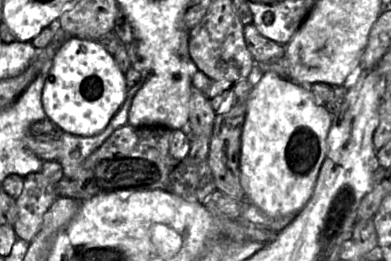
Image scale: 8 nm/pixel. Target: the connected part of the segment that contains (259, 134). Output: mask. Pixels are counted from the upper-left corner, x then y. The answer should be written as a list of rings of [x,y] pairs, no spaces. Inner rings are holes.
[[[275,72],[262,73],[259,81],[255,84],[248,97],[247,113],[241,135],[240,174],[241,184],[245,191],[245,200],[257,206],[264,213],[271,217],[295,217],[306,205],[313,193],[318,174],[326,157],[327,136],[332,122],[333,116],[327,111],[326,107],[322,106],[315,100],[314,96],[309,90],[309,87],[300,85],[290,79],[283,78]]]

